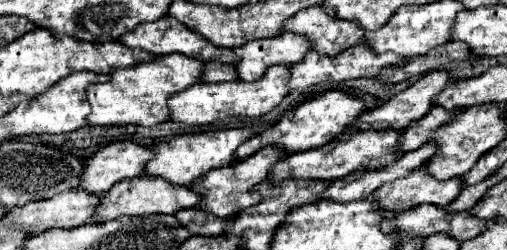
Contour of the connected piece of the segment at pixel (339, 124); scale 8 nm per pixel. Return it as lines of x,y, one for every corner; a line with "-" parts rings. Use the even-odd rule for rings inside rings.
332,90
326,92
314,100
304,102
302,106
298,106
292,114
286,114
278,124
266,128
260,134
254,134
252,138
248,138
236,152
236,158
248,158
250,154
254,154
256,150
264,148
264,146
278,146
282,148
286,154
294,154
294,152
304,152
304,150
312,150
312,148
320,148
328,142
332,142
338,134
342,134
348,124
352,124
354,118
358,118
364,112
364,102
360,98
348,96
344,92

